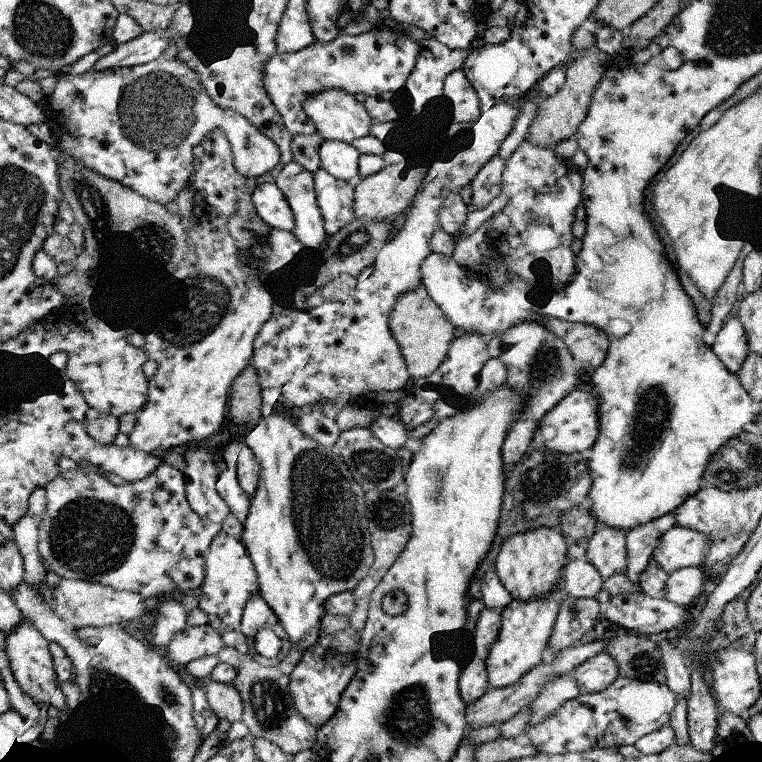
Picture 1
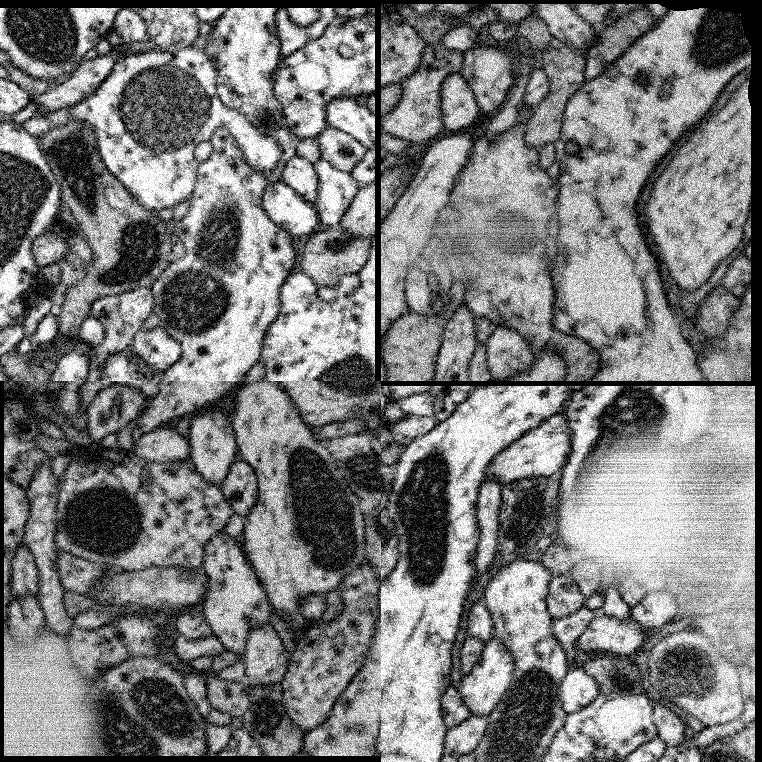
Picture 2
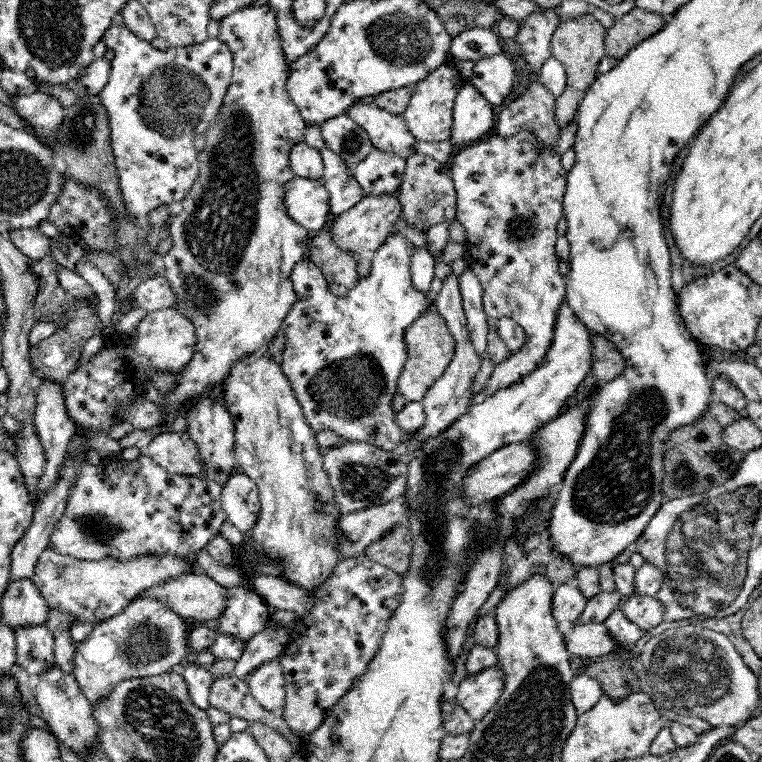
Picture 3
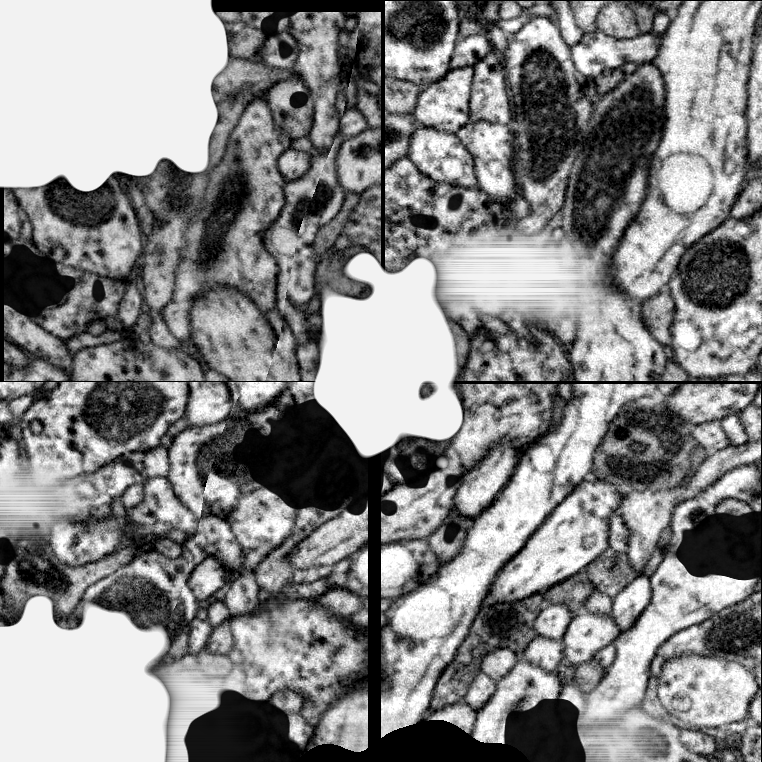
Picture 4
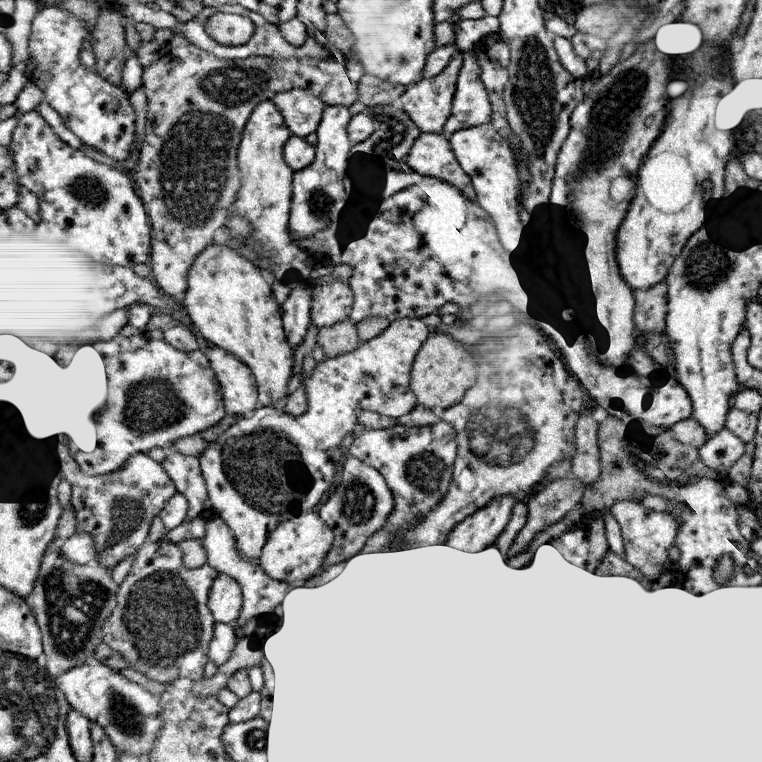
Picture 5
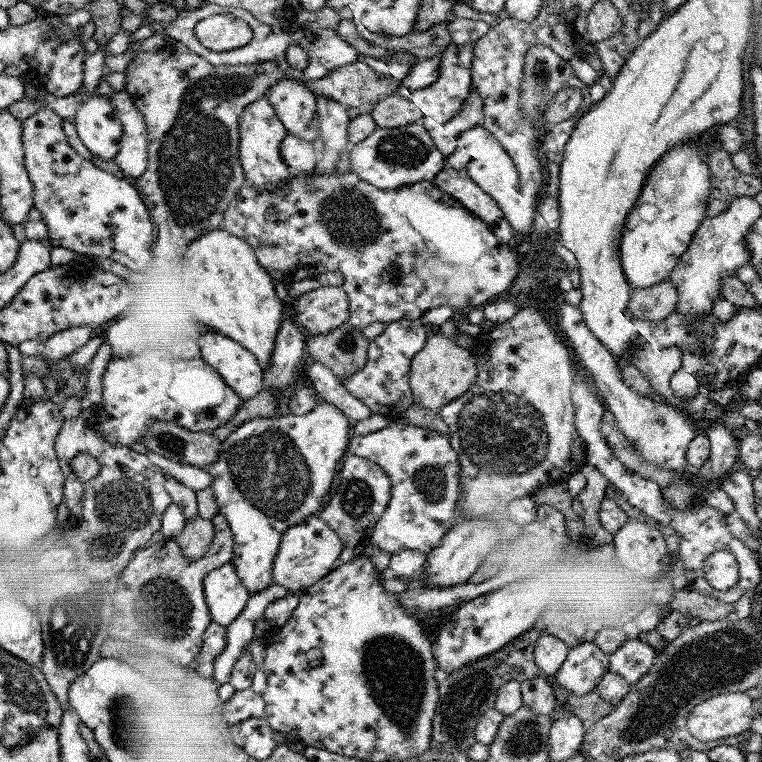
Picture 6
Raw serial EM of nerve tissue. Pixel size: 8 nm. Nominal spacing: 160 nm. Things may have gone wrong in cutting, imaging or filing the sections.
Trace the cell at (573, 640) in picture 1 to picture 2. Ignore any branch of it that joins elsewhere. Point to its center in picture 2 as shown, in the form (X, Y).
(567, 630)

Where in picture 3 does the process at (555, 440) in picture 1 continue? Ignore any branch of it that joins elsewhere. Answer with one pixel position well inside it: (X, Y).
(502, 472)

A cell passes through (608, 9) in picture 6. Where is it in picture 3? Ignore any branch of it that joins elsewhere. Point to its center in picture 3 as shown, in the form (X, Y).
(638, 25)

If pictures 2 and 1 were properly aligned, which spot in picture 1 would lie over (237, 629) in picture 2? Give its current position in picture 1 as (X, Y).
(243, 624)

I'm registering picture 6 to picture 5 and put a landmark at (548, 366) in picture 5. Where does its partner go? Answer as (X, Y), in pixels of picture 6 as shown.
(547, 365)

